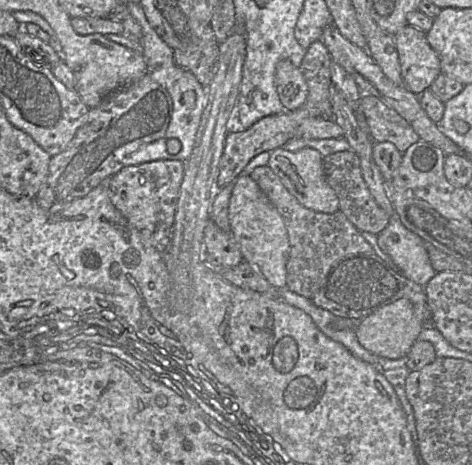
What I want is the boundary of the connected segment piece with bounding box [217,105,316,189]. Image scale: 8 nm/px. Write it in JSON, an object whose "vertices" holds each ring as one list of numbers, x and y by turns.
{"vertices":[[304,106,295,111,284,111,280,114,265,117,255,123,252,127,241,132,229,132,224,146,224,151,219,163,217,186,222,189,236,181,247,164,258,154,268,151,272,152,292,141,298,126,308,118,316,118]]}

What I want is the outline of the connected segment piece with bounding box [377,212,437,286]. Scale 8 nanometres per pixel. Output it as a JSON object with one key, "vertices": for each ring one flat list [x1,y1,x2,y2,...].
{"vertices":[[396,212,377,238,380,248,408,280,425,286,437,273,430,263,425,241,407,229]]}

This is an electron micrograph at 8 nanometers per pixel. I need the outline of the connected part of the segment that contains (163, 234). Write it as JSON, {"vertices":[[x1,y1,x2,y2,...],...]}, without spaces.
{"vertices":[[156,160,129,165,109,179,112,204,152,246,165,248,169,243,184,179,185,163,180,160]]}

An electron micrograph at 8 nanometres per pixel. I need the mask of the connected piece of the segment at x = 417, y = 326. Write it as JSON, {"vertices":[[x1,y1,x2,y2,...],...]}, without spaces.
{"vertices":[[401,298,363,318,355,332,359,343,371,354,382,358,399,359,408,355,421,330,427,325,414,304,406,298]]}

